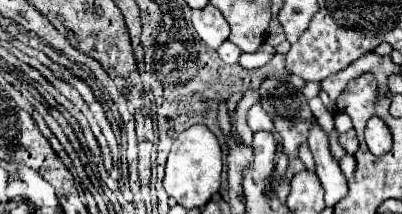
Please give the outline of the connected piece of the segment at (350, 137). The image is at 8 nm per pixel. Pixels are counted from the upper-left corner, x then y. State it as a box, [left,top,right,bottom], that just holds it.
[338,129,358,155]

